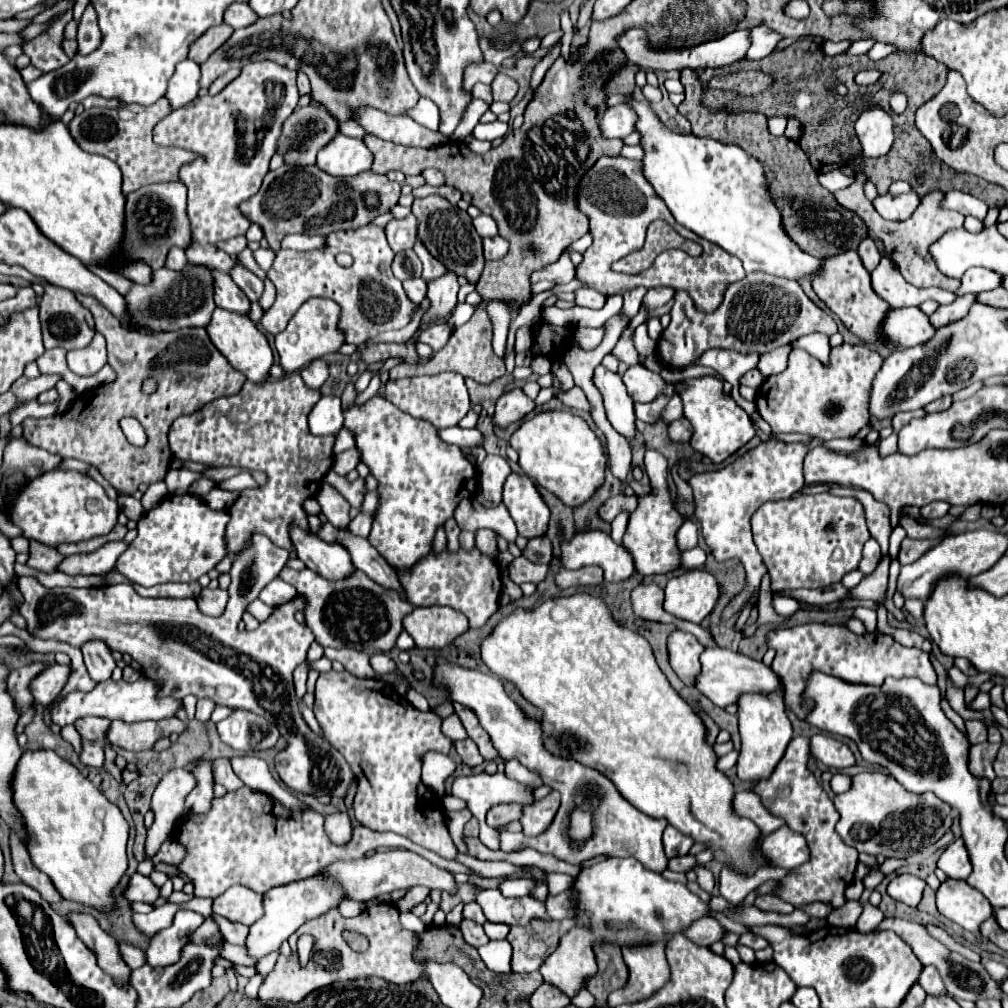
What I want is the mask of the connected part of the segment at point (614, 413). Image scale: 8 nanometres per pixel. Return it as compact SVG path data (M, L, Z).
M598 365L594 371L594 385L598 387L598 391L604 397L608 421L624 437L632 437L636 431L636 427L634 427L636 417L632 411L632 399L626 393L626 387L624 387L620 375L608 371L604 365Z

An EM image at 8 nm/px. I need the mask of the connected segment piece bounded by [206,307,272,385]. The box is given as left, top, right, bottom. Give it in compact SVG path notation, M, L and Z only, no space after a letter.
M214 309L214 315L212 315L212 321L210 325L206 327L214 347L228 359L228 363L240 371L248 381L252 383L264 383L268 377L270 377L270 367L272 367L272 361L270 361L270 345L264 337L264 333L250 321L248 315L238 315L238 313L230 313L226 309Z

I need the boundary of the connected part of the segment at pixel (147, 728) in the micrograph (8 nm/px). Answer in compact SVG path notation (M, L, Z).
M178 717L162 721L140 721L140 723L112 721L108 729L108 741L128 751L142 751L142 749L152 749L154 743L162 737L170 737L172 733L180 735L184 731L188 731L188 721L182 721Z

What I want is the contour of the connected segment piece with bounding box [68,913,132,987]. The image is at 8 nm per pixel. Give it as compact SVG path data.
M72 913L68 917L70 917L70 923L76 929L78 937L84 941L84 945L94 951L98 967L104 973L108 973L118 987L124 987L130 979L132 969L122 959L118 941L114 937L110 937L108 933L104 933L92 915Z

